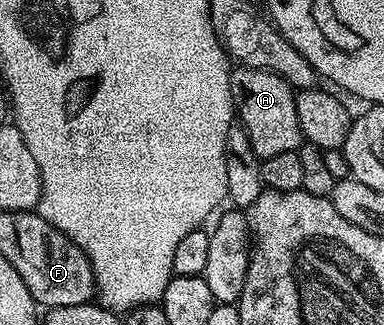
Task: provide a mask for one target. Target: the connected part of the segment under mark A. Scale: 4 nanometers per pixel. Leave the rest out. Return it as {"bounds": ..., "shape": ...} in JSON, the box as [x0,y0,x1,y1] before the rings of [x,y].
{"bounds":[230,67,303,159],"shape":[[[237,67],[230,72],[233,107],[239,123],[251,139],[251,148],[262,159],[271,155],[296,153],[303,144],[299,111],[295,111],[297,93],[279,74],[270,70]]]}

